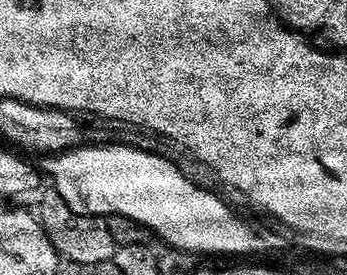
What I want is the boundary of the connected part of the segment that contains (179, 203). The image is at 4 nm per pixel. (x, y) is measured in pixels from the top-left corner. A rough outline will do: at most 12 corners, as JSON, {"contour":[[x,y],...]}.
{"contour":[[86,144],[38,168],[72,208],[205,253],[265,247],[158,152]]}

